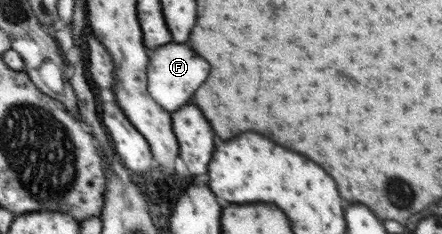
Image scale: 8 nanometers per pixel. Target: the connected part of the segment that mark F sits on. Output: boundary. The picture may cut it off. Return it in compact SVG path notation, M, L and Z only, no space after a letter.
M181 43L165 45L165 49L151 50L150 54L152 56L152 63L149 66L150 92L171 113L191 103L191 99L197 95L199 87L209 79L211 69L213 69L205 57L199 57L195 49L191 49L189 45L181 45Z

